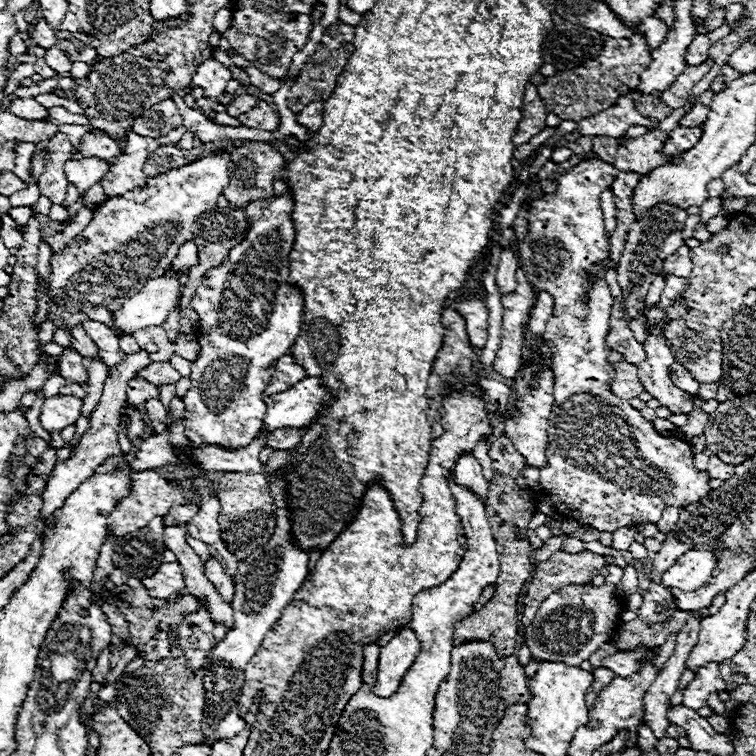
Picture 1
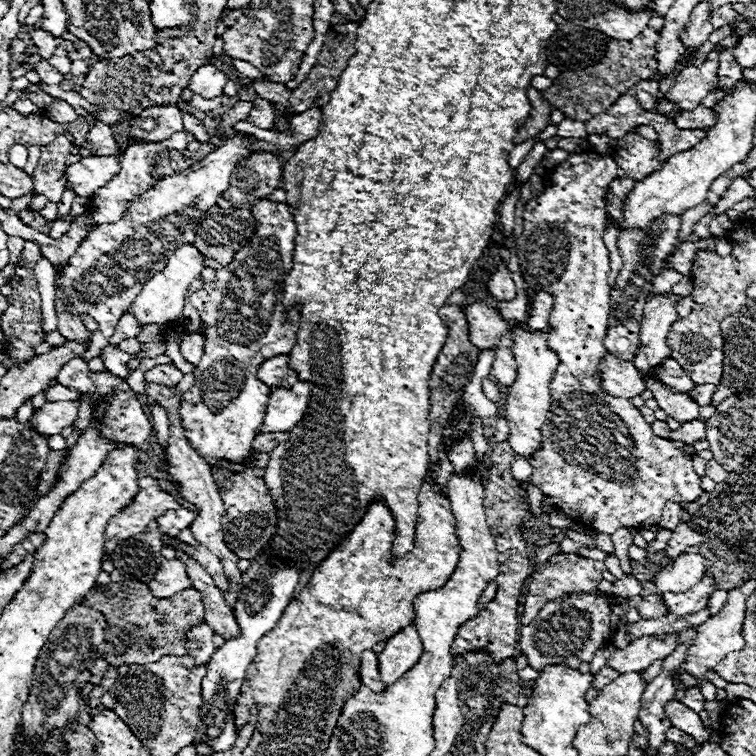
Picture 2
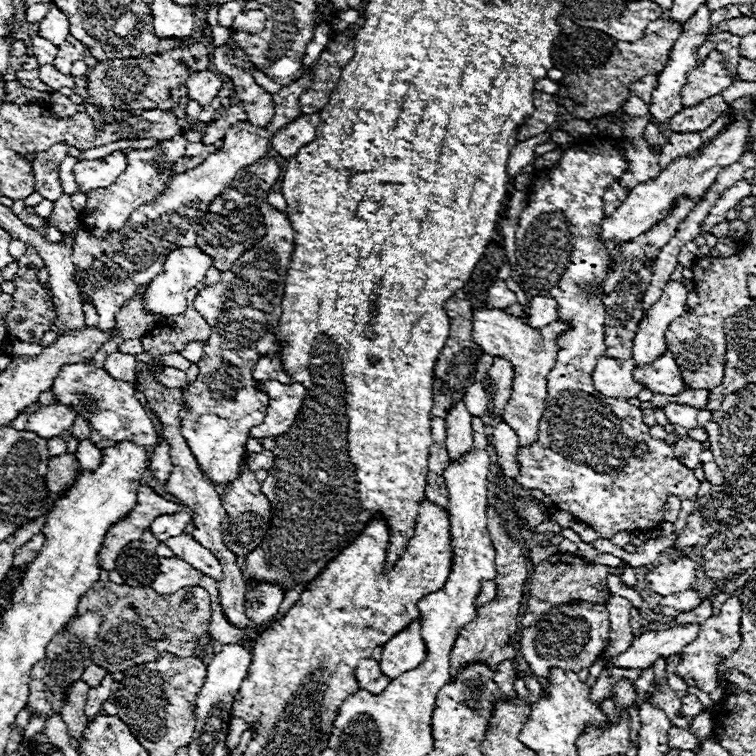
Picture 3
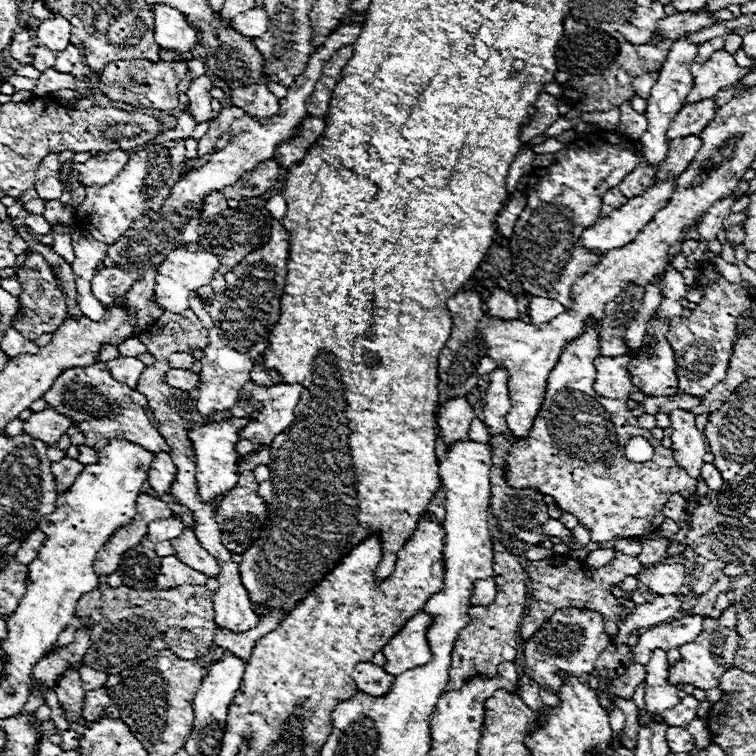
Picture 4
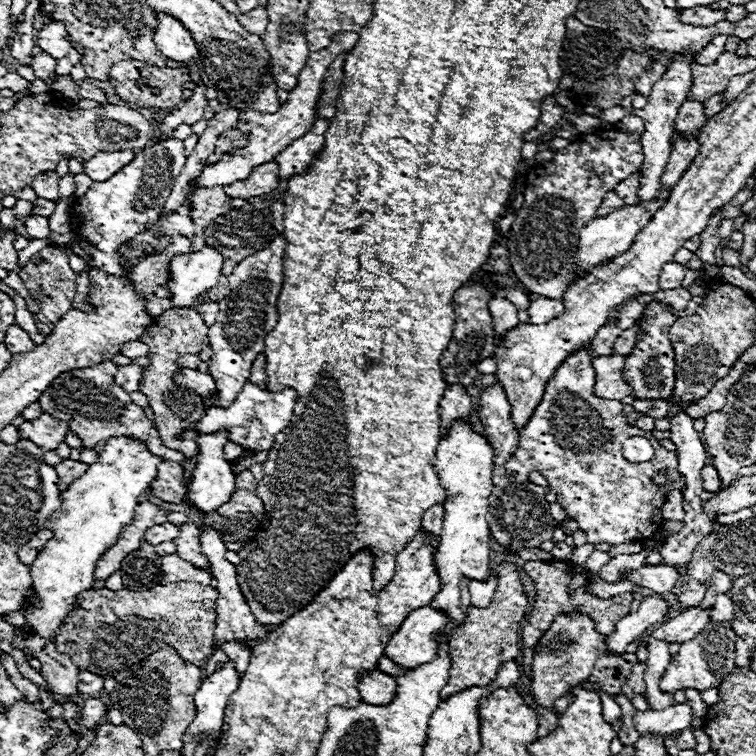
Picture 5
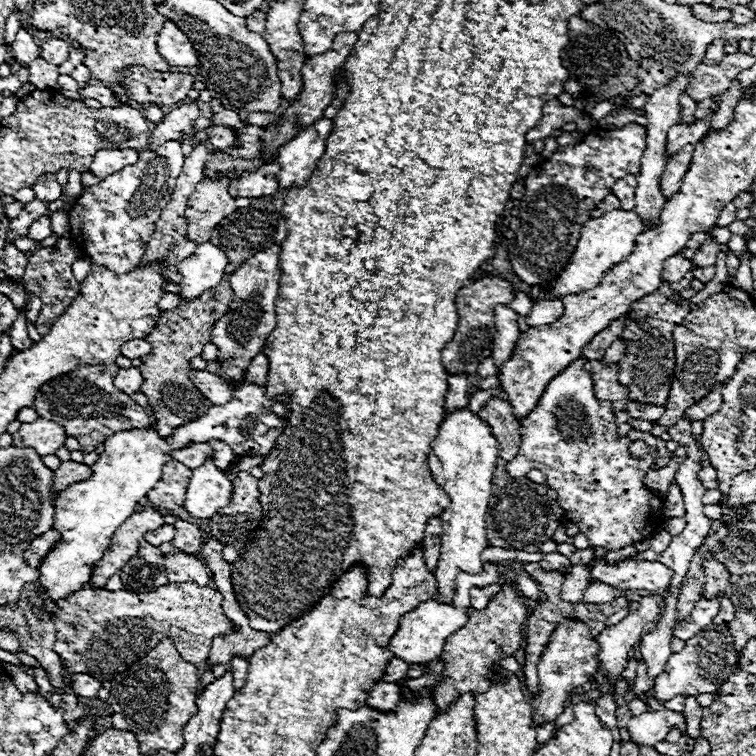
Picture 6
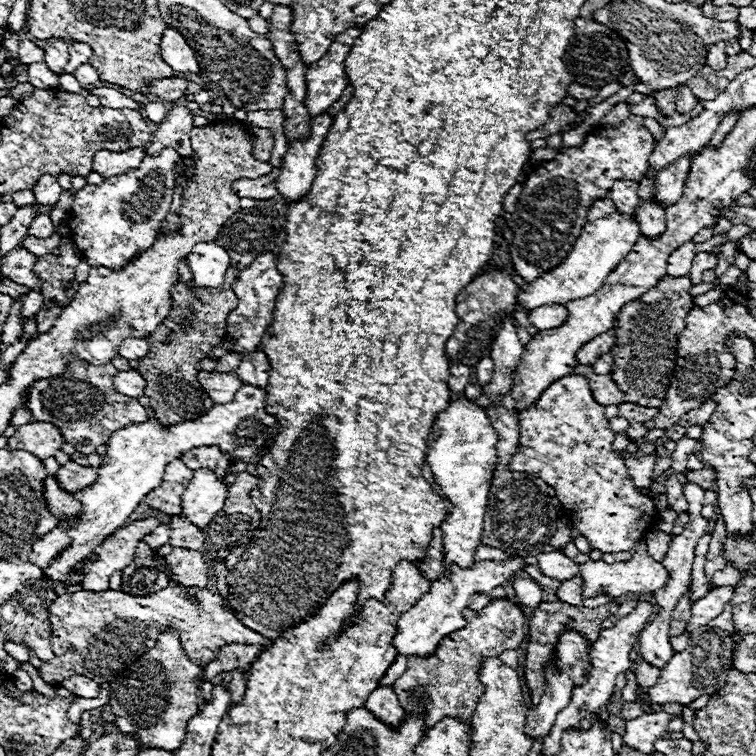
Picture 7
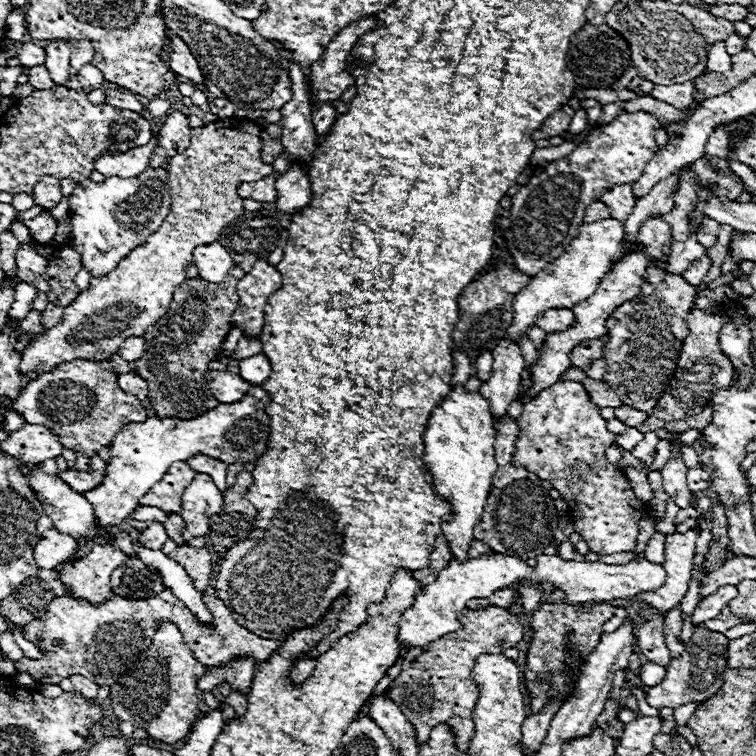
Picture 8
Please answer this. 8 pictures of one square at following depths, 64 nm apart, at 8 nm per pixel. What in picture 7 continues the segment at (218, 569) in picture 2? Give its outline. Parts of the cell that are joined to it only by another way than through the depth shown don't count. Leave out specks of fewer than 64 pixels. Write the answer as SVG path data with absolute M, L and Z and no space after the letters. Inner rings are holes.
M172 516L170 520L170 546L180 546L180 548L192 548L202 552L206 546L206 534L196 528L194 524L190 524L186 518L180 516Z

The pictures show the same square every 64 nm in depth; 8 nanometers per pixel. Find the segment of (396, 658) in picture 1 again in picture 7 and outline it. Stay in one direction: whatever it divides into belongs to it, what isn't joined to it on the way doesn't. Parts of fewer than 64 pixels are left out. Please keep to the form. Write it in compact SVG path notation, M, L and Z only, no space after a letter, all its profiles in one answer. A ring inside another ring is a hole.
M508 558L504 562L484 560L484 562L476 562L470 570L462 570L460 566L452 566L450 578L440 576L438 580L434 580L430 592L424 598L420 598L418 604L412 606L412 610L408 610L408 612L404 612L404 616L400 616L396 640L392 642L392 644L396 644L398 654L418 656L418 658L432 656L444 636L466 626L466 618L462 616L462 610L468 608L472 592L490 592L492 588L500 586L508 578L516 576L520 568L524 568L522 558Z

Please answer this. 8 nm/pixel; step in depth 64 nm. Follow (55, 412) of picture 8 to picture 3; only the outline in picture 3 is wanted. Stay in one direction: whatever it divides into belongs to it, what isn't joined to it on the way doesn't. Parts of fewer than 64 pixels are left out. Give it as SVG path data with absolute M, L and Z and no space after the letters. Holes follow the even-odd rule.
M66 364L52 386L60 404L72 404L78 414L90 422L90 440L128 440L140 446L156 446L160 442L152 420L148 418L144 406L134 398L136 388L130 382L112 378L104 368L94 368L90 364Z

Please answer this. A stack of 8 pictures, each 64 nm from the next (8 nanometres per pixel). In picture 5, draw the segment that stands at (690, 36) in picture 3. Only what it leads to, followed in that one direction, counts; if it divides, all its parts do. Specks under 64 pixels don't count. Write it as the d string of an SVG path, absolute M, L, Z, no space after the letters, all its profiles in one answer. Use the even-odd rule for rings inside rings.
M674 54L668 62L668 68L664 72L664 76L654 84L652 94L648 96L648 104L642 110L636 110L634 114L640 116L644 120L644 134L640 138L642 144L642 152L644 152L644 164L642 164L642 188L640 188L640 200L652 200L658 190L660 190L660 176L664 172L664 166L670 158L670 144L672 144L672 126L674 120L678 116L680 106L686 100L688 88L692 88L692 72L690 72L690 64L692 64L692 56L684 56L684 54Z

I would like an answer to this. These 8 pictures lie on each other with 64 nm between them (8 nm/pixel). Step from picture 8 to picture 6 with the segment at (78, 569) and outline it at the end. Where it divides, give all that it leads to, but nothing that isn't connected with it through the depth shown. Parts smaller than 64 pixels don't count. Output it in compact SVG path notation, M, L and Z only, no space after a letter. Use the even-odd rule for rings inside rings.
M144 506L134 512L112 538L110 548L104 552L104 556L94 564L90 584L96 588L104 588L106 580L118 572L126 560L130 560L138 552L138 542L144 538L148 530L154 530L164 524L164 516L150 506Z

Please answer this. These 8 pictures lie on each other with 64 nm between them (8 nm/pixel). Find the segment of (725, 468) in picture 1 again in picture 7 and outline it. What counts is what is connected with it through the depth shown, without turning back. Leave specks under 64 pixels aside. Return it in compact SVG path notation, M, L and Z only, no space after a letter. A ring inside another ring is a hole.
M702 468L702 470L694 470L688 474L688 478L696 484L700 484L704 490L712 488L714 486L714 480L716 480L716 474L712 468Z

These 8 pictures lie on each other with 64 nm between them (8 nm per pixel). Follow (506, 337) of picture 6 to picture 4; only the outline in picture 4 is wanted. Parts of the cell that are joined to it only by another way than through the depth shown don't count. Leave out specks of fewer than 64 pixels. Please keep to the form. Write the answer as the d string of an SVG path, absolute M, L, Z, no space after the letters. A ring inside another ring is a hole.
M496 288L490 296L488 296L488 300L486 300L486 304L488 304L488 314L490 316L498 316L498 318L504 318L504 320L514 320L514 318L518 318L518 310L516 310L516 298L510 294L510 292L506 292L504 288Z

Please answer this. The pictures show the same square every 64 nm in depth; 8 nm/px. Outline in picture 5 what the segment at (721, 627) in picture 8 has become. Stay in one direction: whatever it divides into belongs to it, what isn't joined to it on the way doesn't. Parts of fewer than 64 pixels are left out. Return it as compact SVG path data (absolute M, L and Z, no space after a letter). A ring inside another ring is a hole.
M726 594L716 596L716 604L712 610L712 620L732 620L734 618L734 604Z

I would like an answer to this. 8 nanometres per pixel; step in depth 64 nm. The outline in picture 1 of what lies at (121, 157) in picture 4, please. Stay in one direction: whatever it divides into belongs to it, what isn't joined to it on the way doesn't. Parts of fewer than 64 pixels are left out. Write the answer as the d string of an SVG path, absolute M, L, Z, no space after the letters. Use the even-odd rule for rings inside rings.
M82 158L82 160L68 160L64 164L64 174L70 184L74 184L80 192L86 192L90 186L100 182L110 166L100 158Z

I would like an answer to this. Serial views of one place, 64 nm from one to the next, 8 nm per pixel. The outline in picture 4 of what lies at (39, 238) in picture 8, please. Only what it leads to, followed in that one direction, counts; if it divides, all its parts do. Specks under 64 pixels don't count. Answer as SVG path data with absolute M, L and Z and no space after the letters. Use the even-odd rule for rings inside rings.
M30 214L24 218L24 224L34 232L34 234L46 234L50 230L50 224L44 220L44 216Z

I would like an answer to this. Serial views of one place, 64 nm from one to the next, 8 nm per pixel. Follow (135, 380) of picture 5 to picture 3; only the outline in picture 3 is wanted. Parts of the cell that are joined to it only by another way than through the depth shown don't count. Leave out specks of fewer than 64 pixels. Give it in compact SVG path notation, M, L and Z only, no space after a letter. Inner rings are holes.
M112 352L106 358L104 370L118 380L126 380L126 382L134 382L134 370L136 370L136 358L130 354L122 354L122 352Z

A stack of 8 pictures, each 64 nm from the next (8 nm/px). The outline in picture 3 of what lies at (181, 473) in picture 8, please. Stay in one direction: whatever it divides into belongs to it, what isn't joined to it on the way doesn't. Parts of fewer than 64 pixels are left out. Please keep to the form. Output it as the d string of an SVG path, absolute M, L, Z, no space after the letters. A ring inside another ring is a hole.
M160 432L160 442L162 444L158 444L158 448L154 450L154 456L152 456L152 462L150 462L150 470L152 470L152 474L154 474L154 478L158 482L166 482L170 472L172 472L172 462L170 462L170 456L168 456L170 446L168 446L168 440L164 438L162 432Z

